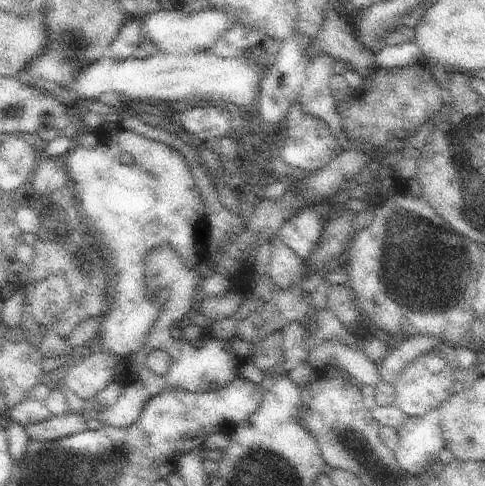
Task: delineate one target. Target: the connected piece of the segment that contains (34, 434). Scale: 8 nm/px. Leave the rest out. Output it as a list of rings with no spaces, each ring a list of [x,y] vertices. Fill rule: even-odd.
[[[65,414],[65,416],[51,416],[45,422],[33,424],[33,426],[25,426],[25,432],[31,440],[37,442],[53,442],[53,440],[61,440],[67,438],[71,434],[81,434],[87,432],[87,422],[89,418],[85,414]]]

